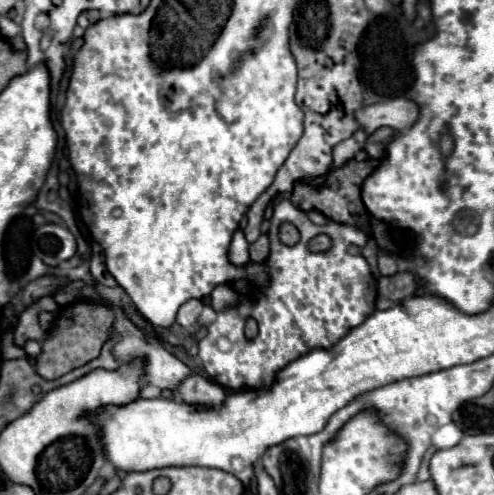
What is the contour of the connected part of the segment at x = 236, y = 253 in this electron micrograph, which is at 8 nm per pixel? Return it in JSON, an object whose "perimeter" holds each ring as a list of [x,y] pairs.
{"perimeter":[[[236,230],[234,238],[232,238],[232,244],[230,244],[230,252],[228,252],[228,258],[234,266],[246,266],[248,264],[248,242],[242,234],[242,230]]]}

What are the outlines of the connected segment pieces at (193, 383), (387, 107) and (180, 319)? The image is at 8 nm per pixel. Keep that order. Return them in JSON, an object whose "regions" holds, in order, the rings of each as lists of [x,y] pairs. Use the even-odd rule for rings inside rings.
{"regions":[[[[200,374],[186,376],[186,380],[182,380],[182,384],[178,384],[176,392],[180,394],[180,398],[184,402],[204,404],[204,406],[218,406],[226,398],[226,390],[220,384],[208,380],[206,376],[200,376]]],[[[392,98],[372,106],[364,106],[356,112],[356,120],[366,132],[374,132],[382,126],[390,126],[398,132],[406,132],[418,120],[418,104],[410,98]]],[[[188,300],[188,302],[184,302],[184,304],[180,306],[180,310],[178,310],[176,322],[178,322],[180,326],[192,326],[192,324],[196,322],[196,318],[200,316],[202,308],[204,308],[204,304],[202,304],[200,300]]]]}

